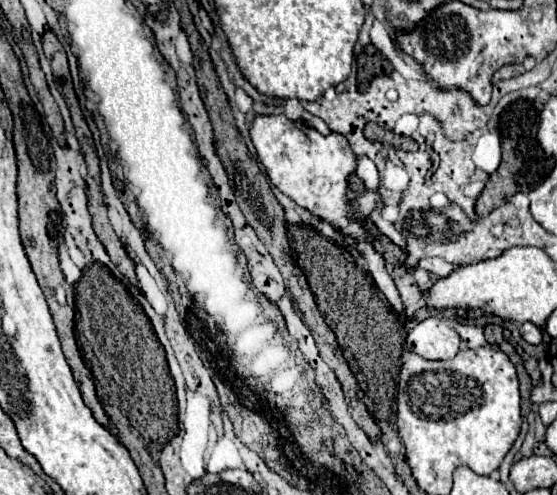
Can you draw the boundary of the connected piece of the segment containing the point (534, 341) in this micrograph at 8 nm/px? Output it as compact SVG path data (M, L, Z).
M525 321L525 323L521 323L519 331L521 331L521 337L523 337L527 343L531 343L531 345L539 345L539 343L541 343L541 331L539 331L539 327L537 327L535 323Z

